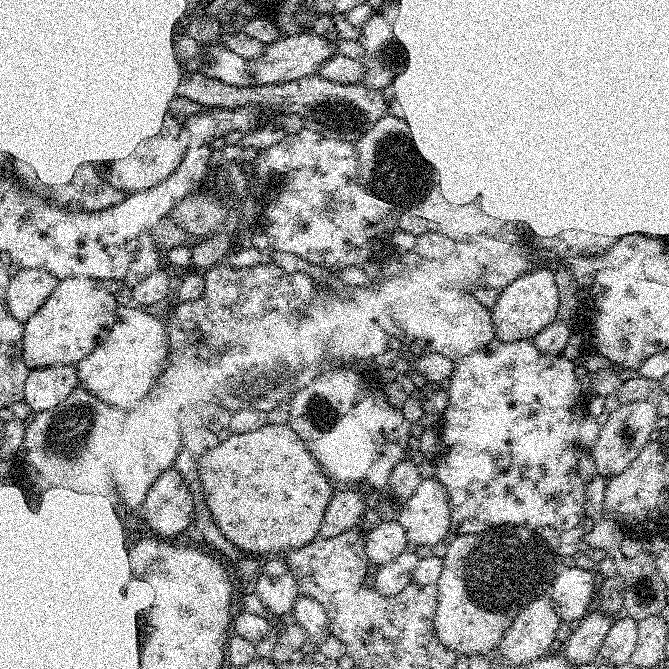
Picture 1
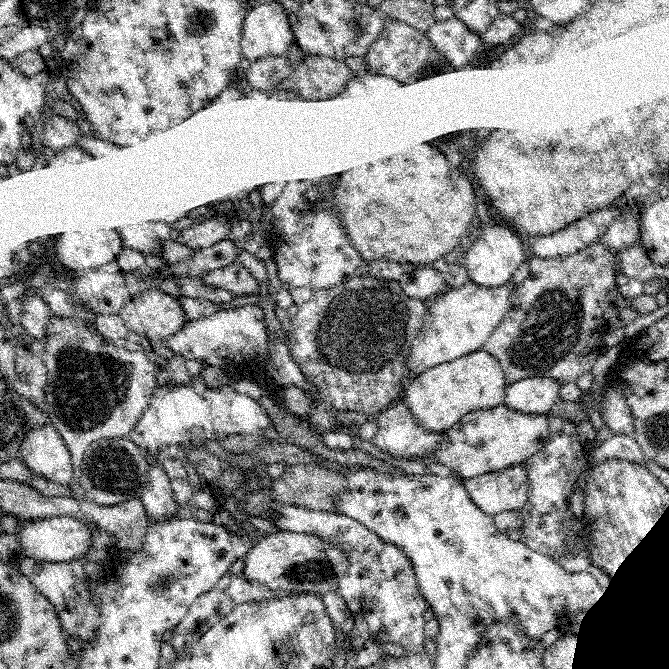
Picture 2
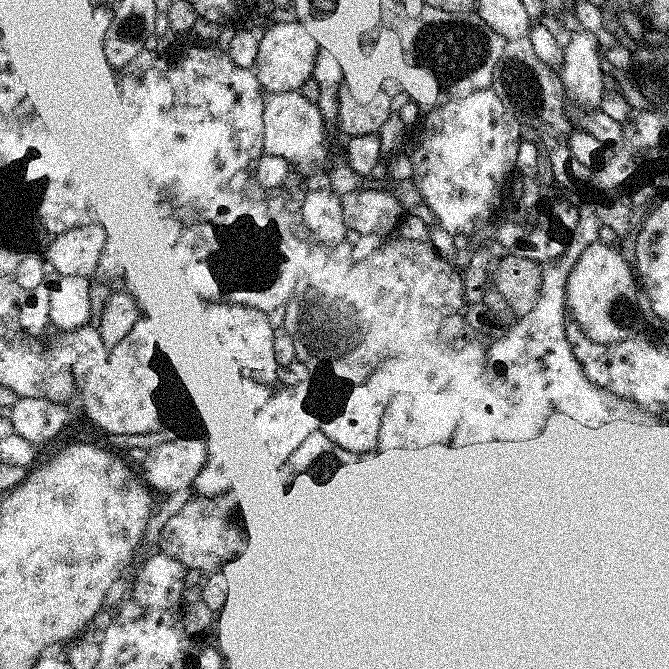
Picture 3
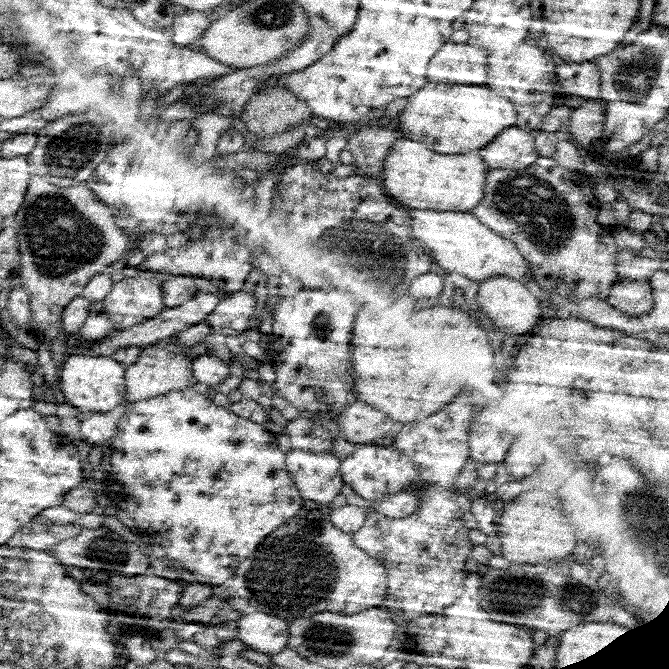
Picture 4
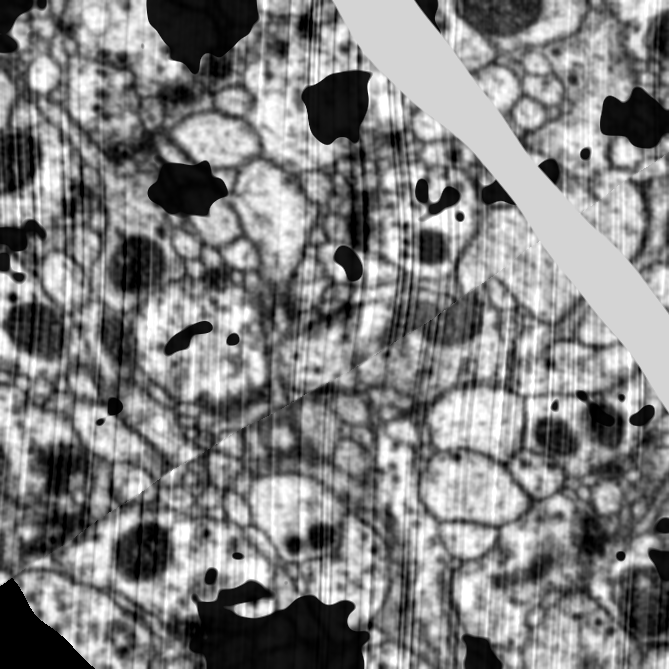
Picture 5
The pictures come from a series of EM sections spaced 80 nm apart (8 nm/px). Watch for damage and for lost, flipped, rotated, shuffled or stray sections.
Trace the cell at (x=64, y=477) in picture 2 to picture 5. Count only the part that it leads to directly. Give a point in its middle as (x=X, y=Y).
(x=68, y=283)

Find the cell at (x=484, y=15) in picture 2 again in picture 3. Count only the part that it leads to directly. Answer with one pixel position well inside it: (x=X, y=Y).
(x=12, y=450)

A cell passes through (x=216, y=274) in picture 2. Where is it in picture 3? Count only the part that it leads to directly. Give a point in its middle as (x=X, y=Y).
(x=321, y=210)

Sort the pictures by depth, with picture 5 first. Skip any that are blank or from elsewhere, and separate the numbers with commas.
5, 1, 3, 4, 2

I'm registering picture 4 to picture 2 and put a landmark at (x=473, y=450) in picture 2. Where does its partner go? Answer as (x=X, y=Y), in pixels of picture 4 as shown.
(x=444, y=113)

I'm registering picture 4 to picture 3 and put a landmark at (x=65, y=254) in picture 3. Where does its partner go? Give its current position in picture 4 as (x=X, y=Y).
(x=322, y=486)

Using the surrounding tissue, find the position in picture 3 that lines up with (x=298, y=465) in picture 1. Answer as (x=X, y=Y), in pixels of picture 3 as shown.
(x=224, y=322)

